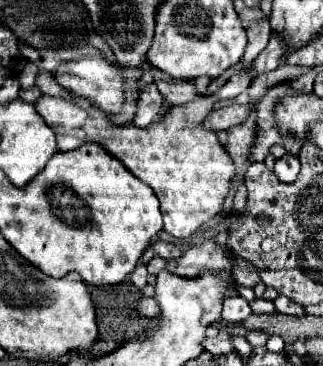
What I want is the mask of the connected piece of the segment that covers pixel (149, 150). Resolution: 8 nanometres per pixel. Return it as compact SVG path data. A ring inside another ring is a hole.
M267 20L251 22L247 26L247 48L243 56L243 72L231 76L231 80L211 92L209 96L195 98L183 106L173 106L169 114L159 116L155 122L151 122L147 128L137 128L133 122L117 126L113 124L99 108L79 108L75 102L69 102L65 98L53 98L53 96L39 96L33 106L37 114L45 120L45 124L51 126L57 138L57 150L69 152L79 148L85 142L95 142L105 146L105 150L115 156L133 176L137 176L141 182L151 186L155 196L161 202L163 222L171 236L175 238L187 238L197 232L201 224L207 220L213 220L221 212L221 204L229 192L235 166L229 158L229 154L219 144L215 132L205 130L201 126L201 120L205 118L205 111L211 111L219 100L227 100L229 96L239 96L247 90L251 84L247 68L257 58L257 54L267 46L271 36L271 28Z

